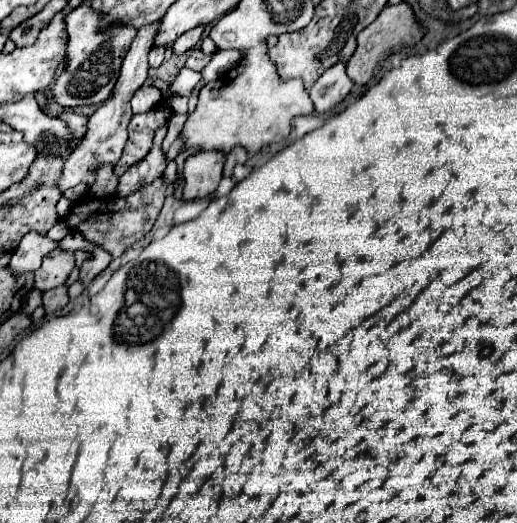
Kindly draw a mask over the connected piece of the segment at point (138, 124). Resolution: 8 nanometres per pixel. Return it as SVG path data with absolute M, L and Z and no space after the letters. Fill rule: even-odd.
M167 101L157 103L151 111L133 115L129 121L129 141L125 145L125 151L117 165L114 167L114 173L121 176L127 170L127 167L143 161L147 153L151 151L155 131L161 127L167 127L169 119L173 117L173 109L167 105Z

